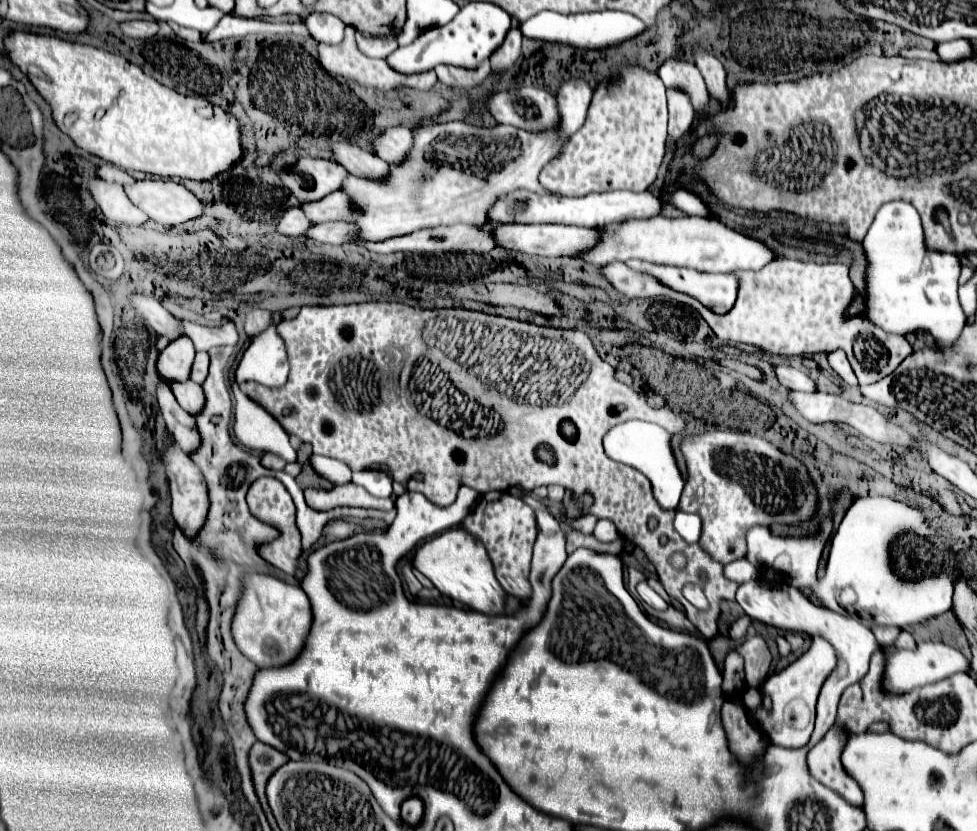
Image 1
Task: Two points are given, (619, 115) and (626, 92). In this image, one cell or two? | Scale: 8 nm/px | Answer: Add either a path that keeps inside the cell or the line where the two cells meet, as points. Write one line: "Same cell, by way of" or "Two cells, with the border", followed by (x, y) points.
Same cell, by way of (616, 114)

